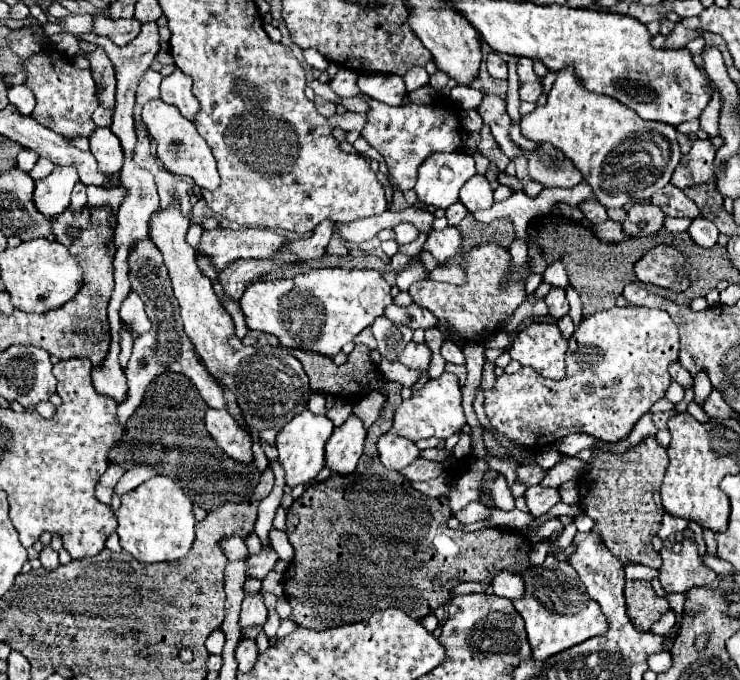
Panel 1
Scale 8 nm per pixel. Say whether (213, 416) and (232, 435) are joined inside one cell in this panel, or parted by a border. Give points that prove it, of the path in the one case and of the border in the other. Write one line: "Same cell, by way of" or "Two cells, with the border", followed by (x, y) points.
Same cell, by way of (221, 427)

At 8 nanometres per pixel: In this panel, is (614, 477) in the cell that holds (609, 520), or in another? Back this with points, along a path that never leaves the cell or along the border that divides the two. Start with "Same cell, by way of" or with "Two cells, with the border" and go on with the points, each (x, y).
Same cell, by way of (614, 499)

